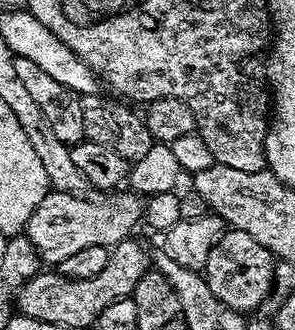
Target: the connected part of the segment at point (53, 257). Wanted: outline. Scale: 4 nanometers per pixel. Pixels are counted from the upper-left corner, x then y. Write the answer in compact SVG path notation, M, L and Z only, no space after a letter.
M129 189L107 194L102 199L85 199L87 196L73 191L50 190L36 205L32 217L24 225L24 234L30 238L43 264L56 265L64 257L72 257L79 249L88 245L112 248L120 241L135 234L134 226L144 219L144 199L141 194Z

